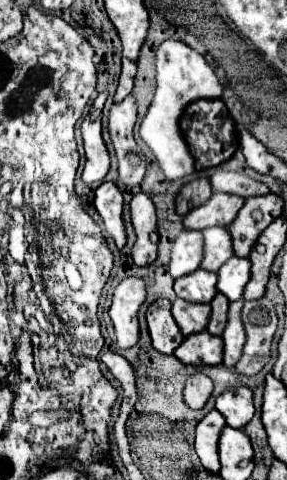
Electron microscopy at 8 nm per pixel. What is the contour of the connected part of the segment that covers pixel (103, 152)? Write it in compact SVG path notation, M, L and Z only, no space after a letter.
M106 90L98 94L98 98L90 108L90 114L82 122L82 138L84 138L84 150L86 150L82 180L90 186L102 182L110 168L110 154L102 140L102 126L100 126L100 116L102 116L102 106L106 102L106 96L108 96Z

